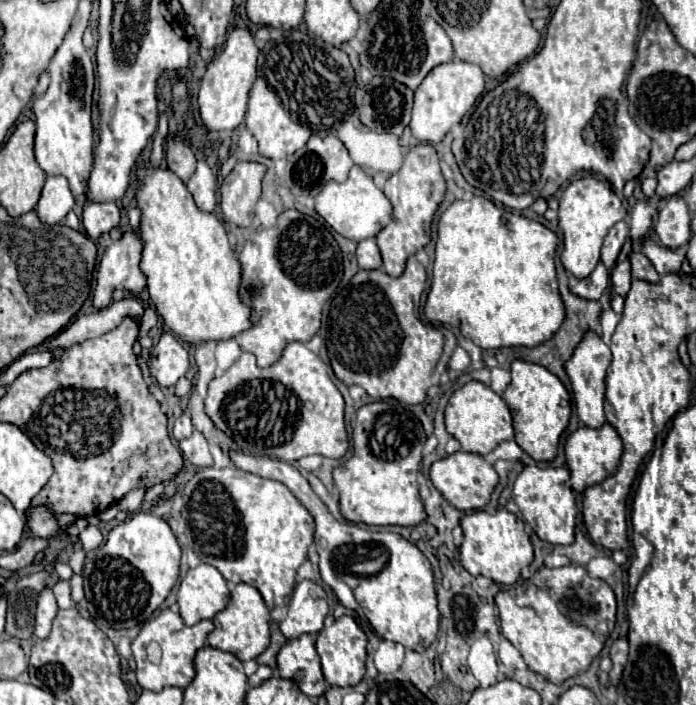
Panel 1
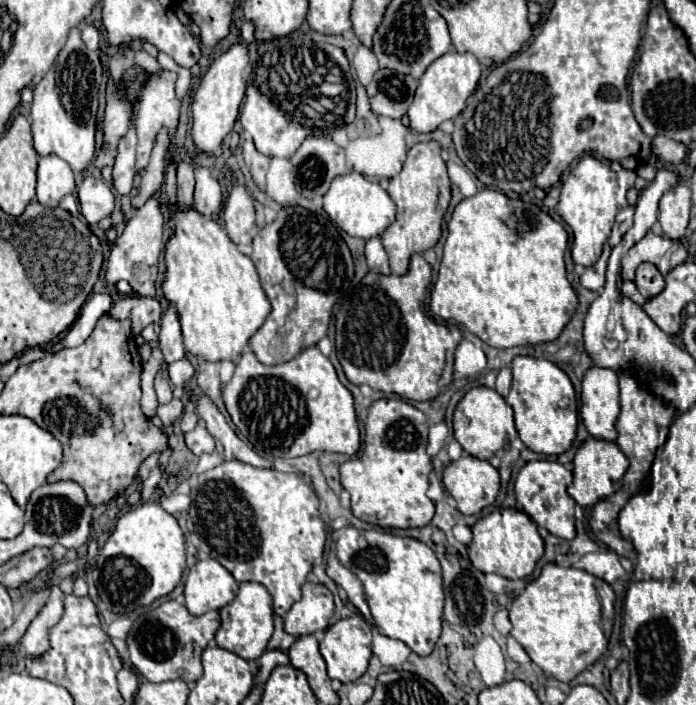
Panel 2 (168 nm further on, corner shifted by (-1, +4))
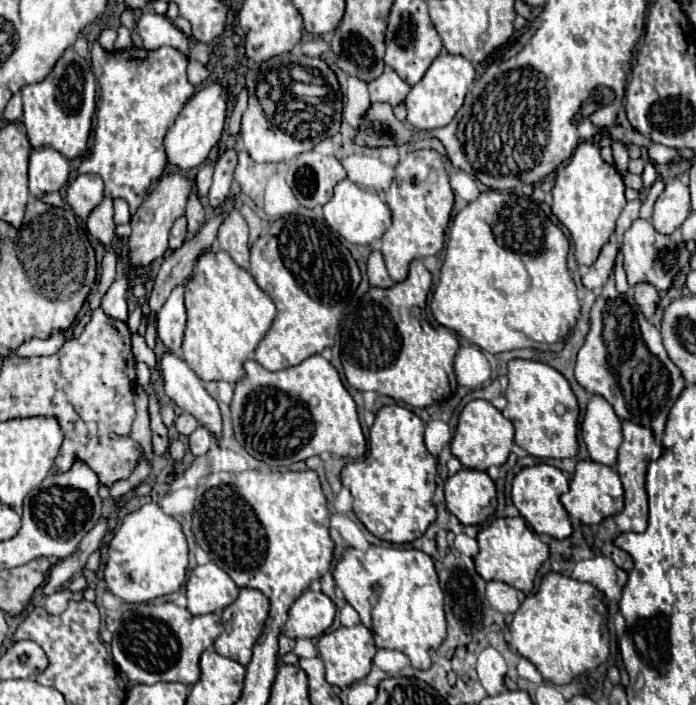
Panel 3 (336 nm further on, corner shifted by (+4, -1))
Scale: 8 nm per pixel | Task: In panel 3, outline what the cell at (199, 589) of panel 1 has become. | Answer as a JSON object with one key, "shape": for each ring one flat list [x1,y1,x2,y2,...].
{"shape":[[215,563,195,567,187,579,187,609,191,615,219,613,237,599,239,587]]}

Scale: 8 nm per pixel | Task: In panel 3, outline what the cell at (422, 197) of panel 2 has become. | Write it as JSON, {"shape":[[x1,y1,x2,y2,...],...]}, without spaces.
{"shape":[[433,149,409,153,395,167,395,179,387,189,387,205,393,213,393,225,381,239,381,253,393,281,405,281,409,263,427,255,437,255,443,249,445,227,453,209,453,191,449,187,443,157]]}

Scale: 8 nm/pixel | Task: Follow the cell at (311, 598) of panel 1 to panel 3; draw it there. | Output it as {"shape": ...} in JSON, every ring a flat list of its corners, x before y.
{"shape":[[307,589,289,609,289,621,285,623,283,635,291,639,319,637,323,635,335,617,333,601,320,589]]}

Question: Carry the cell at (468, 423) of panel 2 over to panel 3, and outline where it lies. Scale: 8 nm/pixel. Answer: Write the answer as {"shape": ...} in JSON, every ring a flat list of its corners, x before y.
{"shape":[[485,399,469,401,457,421,457,431,451,441,451,453,463,463,467,469,487,471,491,465,503,465,509,457,513,445,513,425,509,419,503,417,499,409,495,409]]}

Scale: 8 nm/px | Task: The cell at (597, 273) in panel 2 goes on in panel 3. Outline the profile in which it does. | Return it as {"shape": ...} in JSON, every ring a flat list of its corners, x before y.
{"shape":[[609,241,609,243,601,249,599,259,591,265,589,273,583,275,583,287,585,287,585,289,595,291,595,289,599,289,599,287,605,285,605,281,607,281,611,269,613,269,613,265,615,265,615,255,617,255,617,251,619,251,619,245,613,243,613,241]]}

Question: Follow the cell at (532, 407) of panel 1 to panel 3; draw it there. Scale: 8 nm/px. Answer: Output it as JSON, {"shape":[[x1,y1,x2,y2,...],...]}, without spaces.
{"shape":[[527,359,509,361,507,377,509,377,509,385,505,391,507,407,503,409,503,415,515,427,515,443,523,447,529,455,539,459,575,457,579,449,577,443,579,405,567,379,553,367]]}

